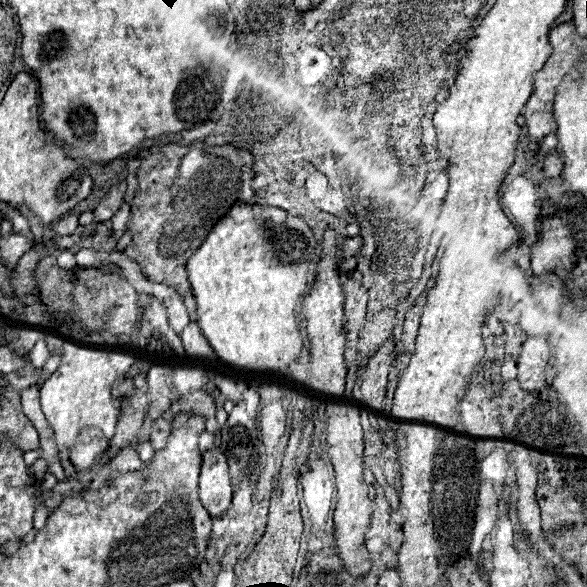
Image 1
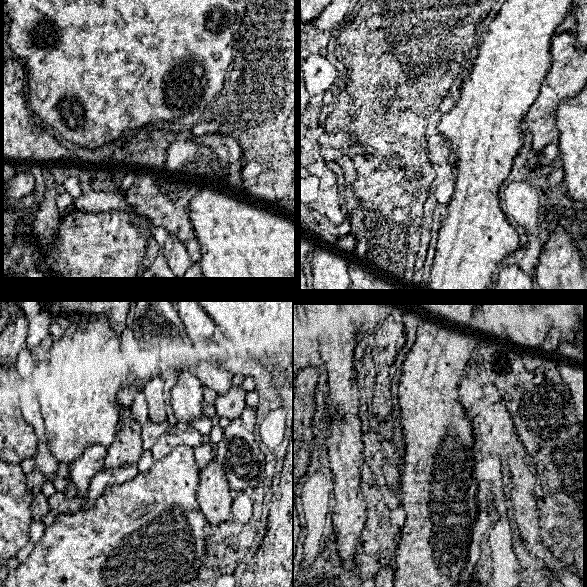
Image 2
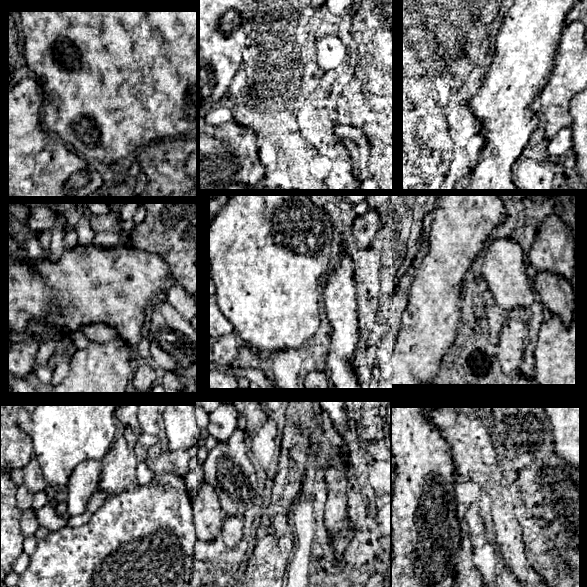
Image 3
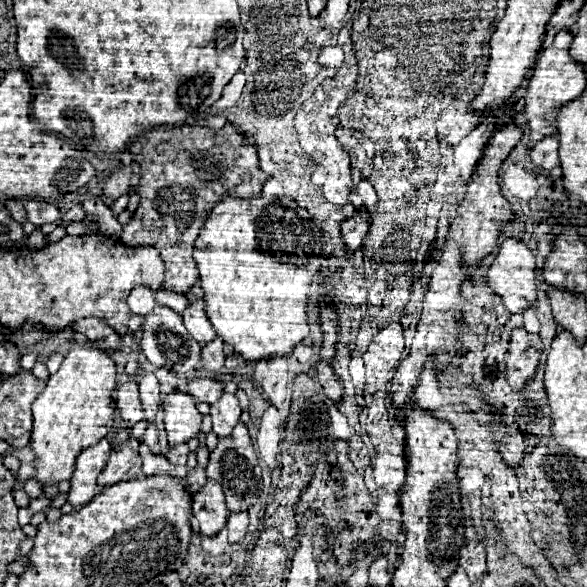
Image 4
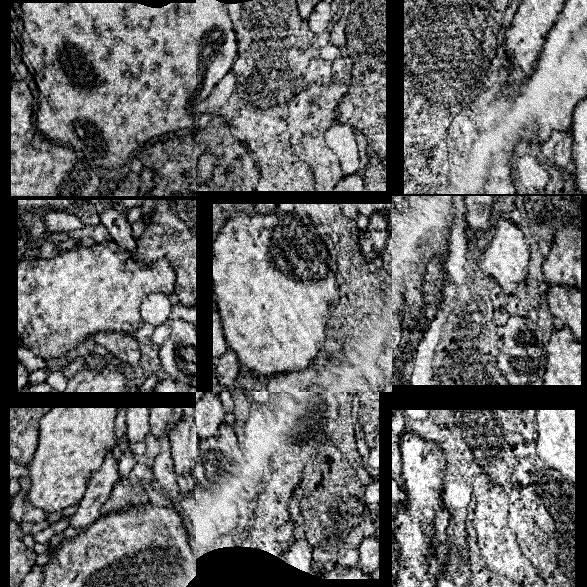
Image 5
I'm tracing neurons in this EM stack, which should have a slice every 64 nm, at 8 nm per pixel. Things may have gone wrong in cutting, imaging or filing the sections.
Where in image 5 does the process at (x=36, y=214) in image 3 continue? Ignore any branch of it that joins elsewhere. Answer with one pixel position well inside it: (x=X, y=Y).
(x=56, y=221)

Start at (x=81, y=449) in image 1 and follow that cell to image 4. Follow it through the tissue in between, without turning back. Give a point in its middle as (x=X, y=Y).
(x=90, y=464)

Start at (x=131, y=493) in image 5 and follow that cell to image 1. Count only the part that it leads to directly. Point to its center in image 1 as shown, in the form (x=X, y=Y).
(x=133, y=406)

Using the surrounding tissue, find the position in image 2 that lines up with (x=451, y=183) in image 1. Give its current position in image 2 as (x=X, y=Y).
(x=455, y=189)

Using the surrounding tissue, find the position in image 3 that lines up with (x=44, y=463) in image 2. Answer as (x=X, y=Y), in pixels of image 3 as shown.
(x=38, y=475)

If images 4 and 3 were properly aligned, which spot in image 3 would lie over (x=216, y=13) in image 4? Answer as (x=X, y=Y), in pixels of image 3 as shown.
(x=220, y=6)

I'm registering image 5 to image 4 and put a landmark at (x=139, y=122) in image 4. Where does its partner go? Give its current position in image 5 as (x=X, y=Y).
(x=146, y=129)

